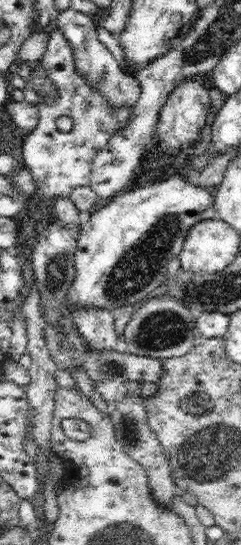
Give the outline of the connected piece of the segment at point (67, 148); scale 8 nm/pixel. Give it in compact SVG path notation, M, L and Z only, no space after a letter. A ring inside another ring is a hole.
M58 30L51 31L42 59L18 65L16 71L23 77L25 83L35 66L43 66L47 70L47 76L57 90L57 96L53 103L42 100L37 105L39 110L37 127L26 135L18 157L32 175L37 191L48 204L55 197L70 197L75 187L90 185L94 156L107 145L115 133L127 127L133 106L122 108L109 106L109 100L103 96L103 92L93 88L89 80L75 68L75 56L65 36ZM61 115L68 115L73 119L69 132L57 129L57 119Z

